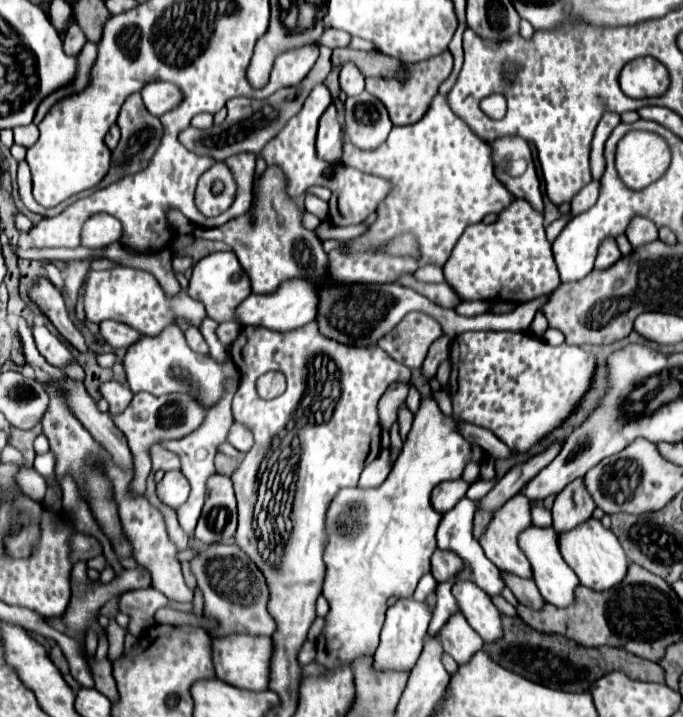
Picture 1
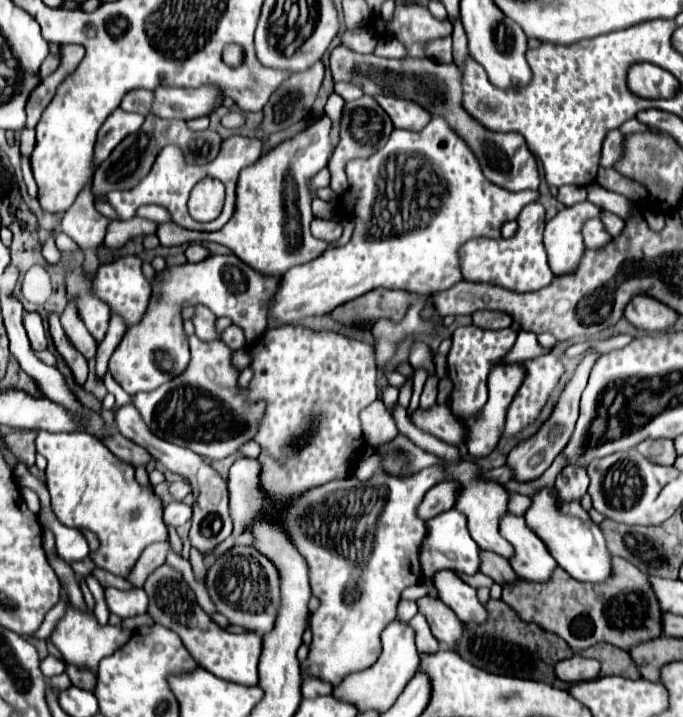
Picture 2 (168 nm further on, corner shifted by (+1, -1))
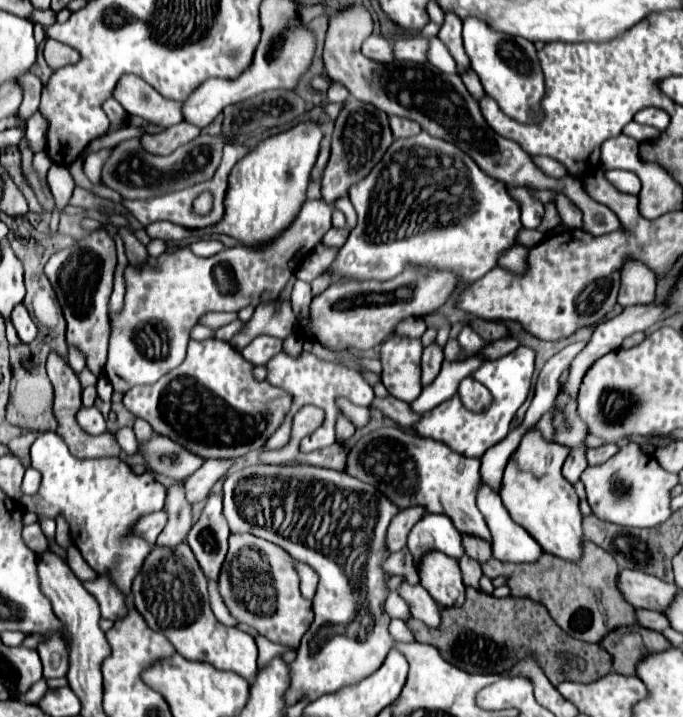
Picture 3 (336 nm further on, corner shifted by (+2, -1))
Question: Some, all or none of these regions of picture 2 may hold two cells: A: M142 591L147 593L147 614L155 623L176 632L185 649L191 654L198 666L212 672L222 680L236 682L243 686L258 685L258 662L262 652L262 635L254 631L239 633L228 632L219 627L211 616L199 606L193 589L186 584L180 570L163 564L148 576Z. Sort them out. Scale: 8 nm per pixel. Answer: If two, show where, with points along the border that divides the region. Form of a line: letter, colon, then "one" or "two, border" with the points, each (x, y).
A: one

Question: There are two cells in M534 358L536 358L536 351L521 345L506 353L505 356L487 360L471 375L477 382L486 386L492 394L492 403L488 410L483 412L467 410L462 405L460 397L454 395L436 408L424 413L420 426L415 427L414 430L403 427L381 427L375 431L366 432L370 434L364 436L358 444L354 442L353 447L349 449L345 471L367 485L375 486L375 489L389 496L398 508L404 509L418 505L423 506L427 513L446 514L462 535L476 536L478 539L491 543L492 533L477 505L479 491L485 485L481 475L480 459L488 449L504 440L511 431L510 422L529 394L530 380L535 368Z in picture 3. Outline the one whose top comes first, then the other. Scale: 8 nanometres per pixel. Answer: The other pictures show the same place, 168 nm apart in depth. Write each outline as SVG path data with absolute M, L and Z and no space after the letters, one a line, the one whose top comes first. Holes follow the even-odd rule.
M525 345L518 346L509 351L505 356L498 359L487 360L471 375L477 382L480 382L492 394L492 403L488 410L473 412L462 405L457 395L445 400L436 408L428 410L421 419L420 426L415 427L417 436L432 438L449 446L454 452L459 452L468 458L479 458L484 453L500 443L508 435L510 422L517 414L517 410L524 404L529 394L532 373L534 372L536 351Z
M381 427L366 433L370 434L349 449L345 471L350 476L375 486L398 508L418 505L427 513L446 514L462 535L492 542L492 533L477 505L479 491L485 485L479 458L462 456L438 440L417 436L414 430L403 427Z

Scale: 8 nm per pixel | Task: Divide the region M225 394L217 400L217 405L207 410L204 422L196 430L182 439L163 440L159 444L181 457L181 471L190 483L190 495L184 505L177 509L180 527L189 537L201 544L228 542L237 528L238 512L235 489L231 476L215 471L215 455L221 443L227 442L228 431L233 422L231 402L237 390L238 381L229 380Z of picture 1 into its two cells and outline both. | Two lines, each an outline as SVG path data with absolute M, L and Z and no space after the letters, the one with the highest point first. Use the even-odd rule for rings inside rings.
M229 380L226 385L225 394L221 396L220 400L217 400L217 405L207 410L204 422L196 430L189 433L189 435L185 435L182 439L163 440L159 442L161 447L165 447L168 451L173 451L173 453L181 457L181 471L190 483L190 495L186 503L177 509L177 518L180 527L189 537L195 534L200 514L204 508L204 502L208 497L208 481L212 475L217 473L215 471L215 455L217 455L218 447L221 443L227 442L228 431L233 422L231 402L237 390L238 381Z
M215 473L208 481L208 491L193 539L201 544L228 542L232 540L238 522L231 476Z

